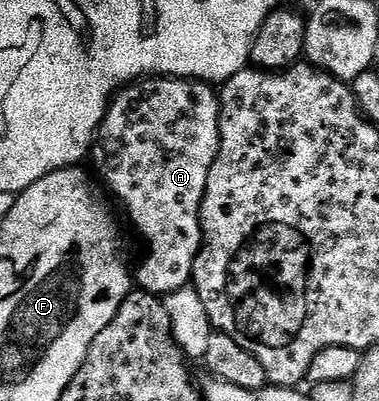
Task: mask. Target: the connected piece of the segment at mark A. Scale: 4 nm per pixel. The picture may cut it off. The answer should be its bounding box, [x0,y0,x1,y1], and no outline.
[92,77,220,297]

